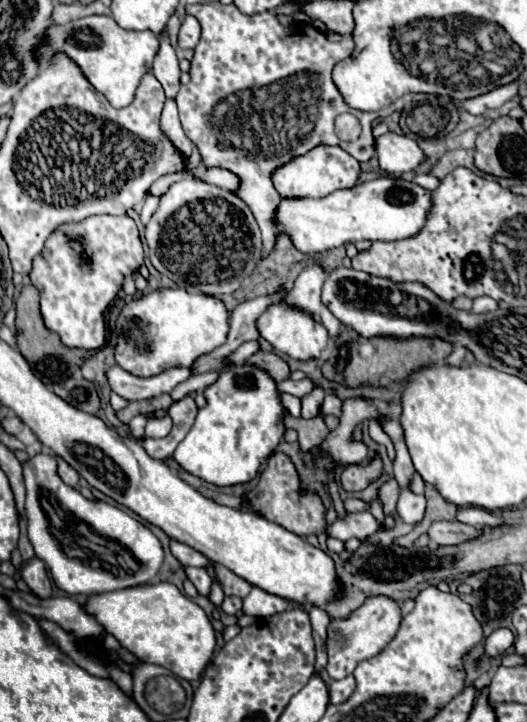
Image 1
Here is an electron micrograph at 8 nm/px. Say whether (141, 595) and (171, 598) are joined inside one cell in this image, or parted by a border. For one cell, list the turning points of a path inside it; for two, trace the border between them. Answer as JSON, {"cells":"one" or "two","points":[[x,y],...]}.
{"cells":"one","points":[[148,593]]}

